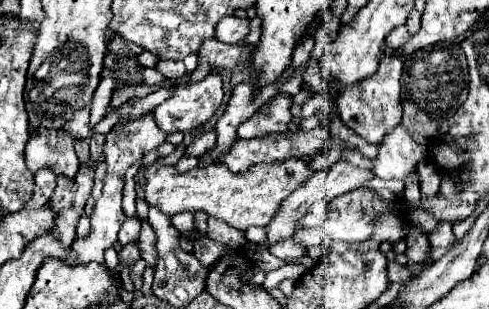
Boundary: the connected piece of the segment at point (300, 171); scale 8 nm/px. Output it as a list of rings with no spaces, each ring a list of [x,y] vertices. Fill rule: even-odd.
[[[297,158],[259,164],[239,174],[231,172],[221,162],[207,168],[195,168],[185,174],[175,172],[173,166],[159,168],[157,164],[149,164],[145,166],[145,198],[149,204],[159,206],[165,214],[171,216],[185,210],[203,210],[233,228],[247,230],[249,226],[267,226],[267,222],[271,222],[271,218],[275,216],[275,210],[279,210],[279,206],[283,204],[283,198],[293,194],[311,174],[313,170],[309,168],[309,162]]]

